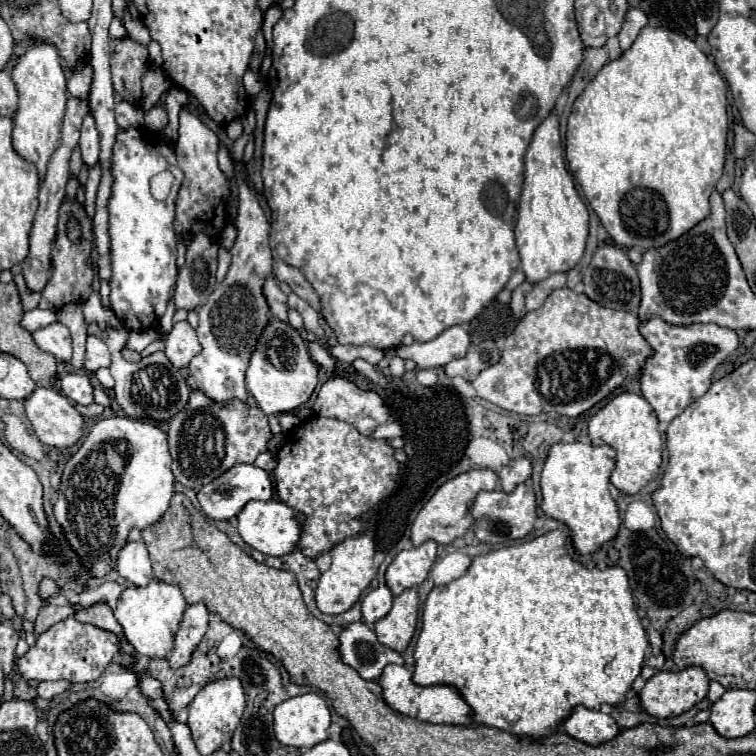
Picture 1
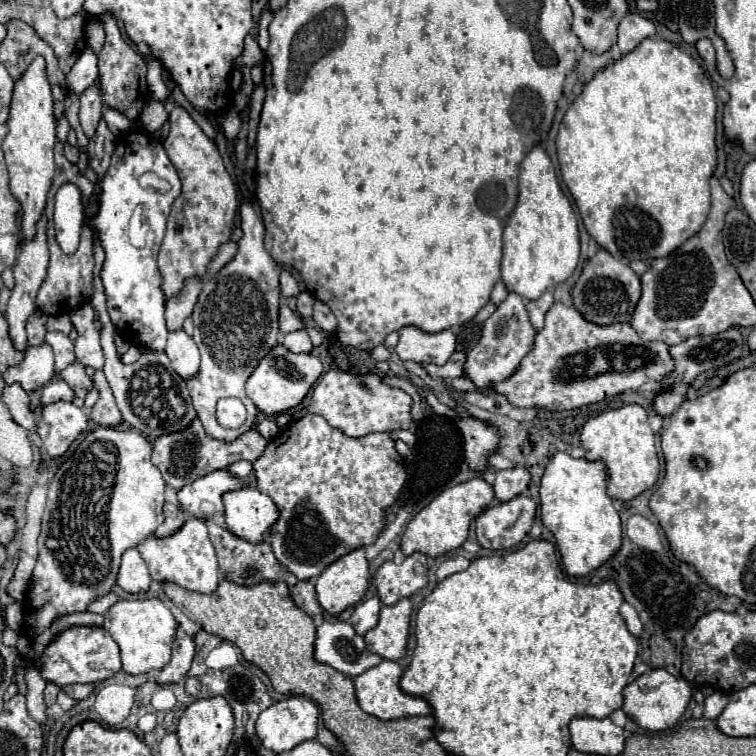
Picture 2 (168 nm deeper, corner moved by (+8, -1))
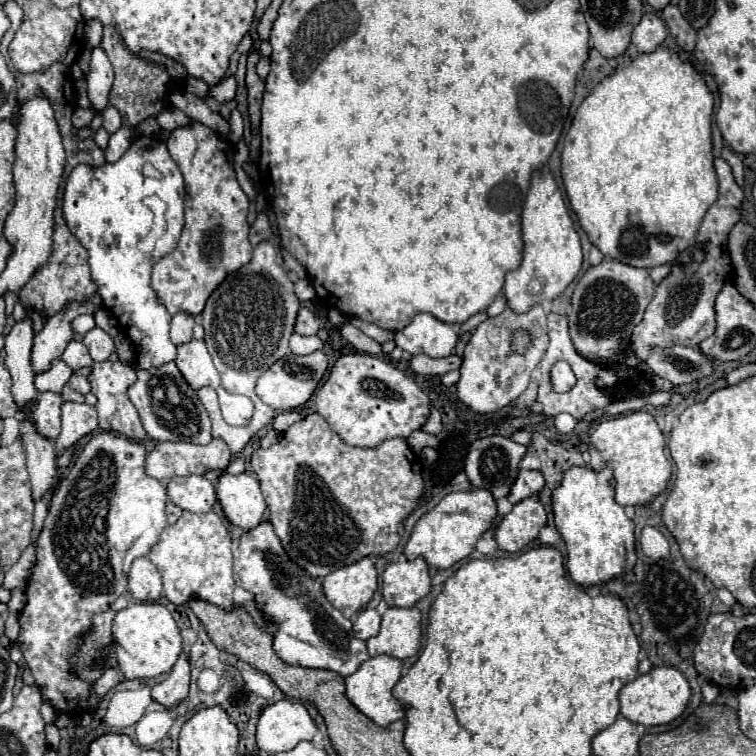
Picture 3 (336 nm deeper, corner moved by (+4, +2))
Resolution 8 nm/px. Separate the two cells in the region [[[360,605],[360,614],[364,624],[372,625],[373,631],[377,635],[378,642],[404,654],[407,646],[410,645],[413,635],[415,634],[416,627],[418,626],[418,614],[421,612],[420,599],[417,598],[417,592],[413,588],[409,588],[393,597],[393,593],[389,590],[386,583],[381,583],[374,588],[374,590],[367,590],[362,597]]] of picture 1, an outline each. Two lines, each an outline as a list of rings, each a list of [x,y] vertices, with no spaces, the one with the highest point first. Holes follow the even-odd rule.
[[[386,583],[379,584],[374,590],[367,590],[359,602],[364,624],[373,625],[379,619],[384,618],[392,608],[393,598],[393,593]]]
[[[413,588],[395,596],[389,613],[372,625],[378,642],[399,654],[404,654],[418,626],[421,606],[417,592]]]

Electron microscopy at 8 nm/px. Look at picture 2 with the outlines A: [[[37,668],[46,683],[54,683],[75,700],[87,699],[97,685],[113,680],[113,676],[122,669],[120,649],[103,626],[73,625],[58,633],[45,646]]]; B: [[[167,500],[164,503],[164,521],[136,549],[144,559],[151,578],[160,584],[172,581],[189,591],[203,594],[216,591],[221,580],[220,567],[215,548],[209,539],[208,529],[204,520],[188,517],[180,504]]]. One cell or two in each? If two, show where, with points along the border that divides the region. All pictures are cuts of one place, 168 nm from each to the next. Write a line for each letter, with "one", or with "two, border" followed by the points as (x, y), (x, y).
A: two, border (95, 686), (92, 683), (71, 683), (65, 684), (61, 688)
B: two, border (187, 516), (182, 525), (173, 534), (160, 538), (152, 536)

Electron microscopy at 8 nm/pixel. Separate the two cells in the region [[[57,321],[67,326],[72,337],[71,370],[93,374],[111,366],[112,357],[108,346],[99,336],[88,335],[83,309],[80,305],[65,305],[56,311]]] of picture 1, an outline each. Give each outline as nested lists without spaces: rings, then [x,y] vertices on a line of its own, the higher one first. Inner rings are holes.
[[[65,305],[56,311],[57,321],[67,326],[72,337],[72,359],[69,363],[71,370],[84,371],[86,356],[87,324],[83,309],[80,305]]]
[[[88,335],[86,339],[86,356],[84,358],[84,371],[93,374],[99,369],[111,366],[112,357],[108,346],[99,336]]]

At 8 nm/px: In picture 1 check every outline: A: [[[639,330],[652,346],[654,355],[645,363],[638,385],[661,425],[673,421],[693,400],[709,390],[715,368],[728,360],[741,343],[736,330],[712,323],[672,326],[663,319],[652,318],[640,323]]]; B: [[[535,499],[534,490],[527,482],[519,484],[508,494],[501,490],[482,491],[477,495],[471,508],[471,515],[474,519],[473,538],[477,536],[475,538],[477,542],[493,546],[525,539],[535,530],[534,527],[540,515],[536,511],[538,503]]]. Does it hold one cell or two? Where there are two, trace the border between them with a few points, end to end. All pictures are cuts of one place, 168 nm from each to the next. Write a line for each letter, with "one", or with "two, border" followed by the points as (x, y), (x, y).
A: one
B: one

